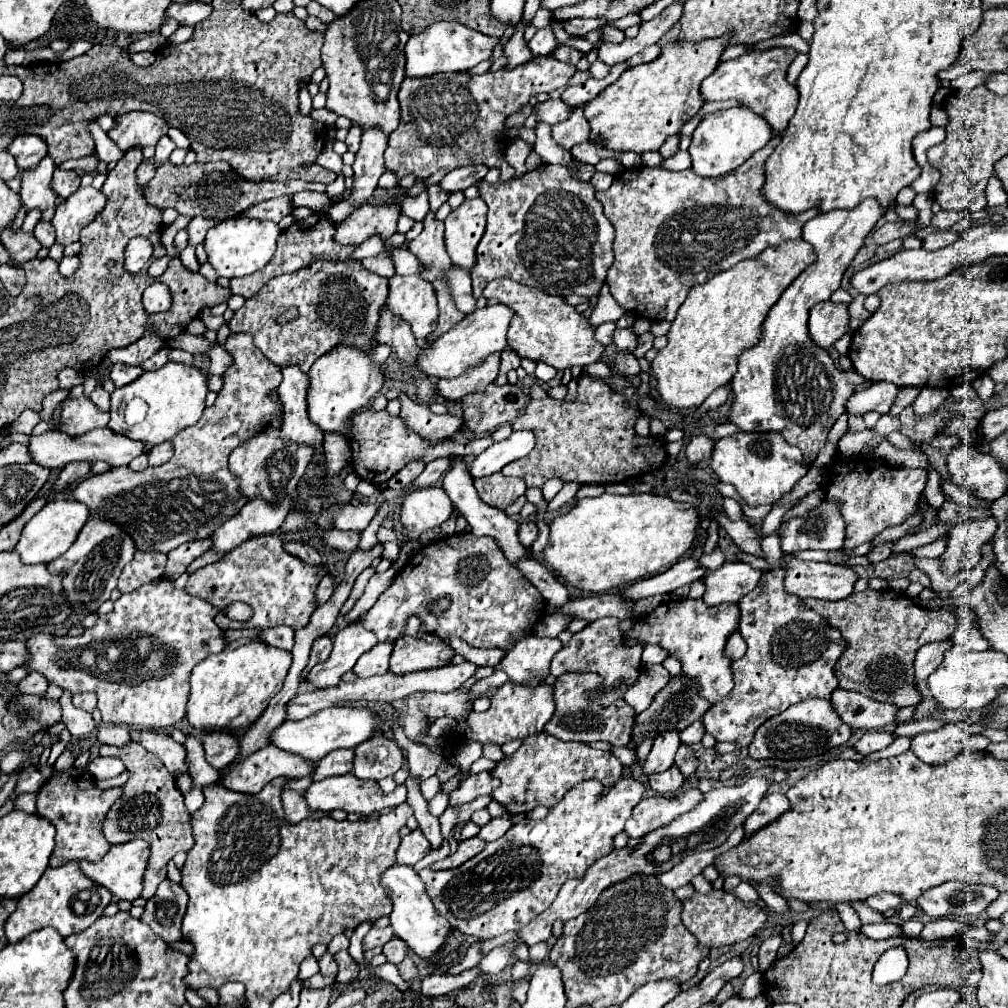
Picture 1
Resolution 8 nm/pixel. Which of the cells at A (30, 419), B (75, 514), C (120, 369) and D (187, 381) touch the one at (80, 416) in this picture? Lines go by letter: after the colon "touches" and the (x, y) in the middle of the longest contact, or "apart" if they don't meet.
A: apart
B: apart
C: apart
D: touches (109, 419)

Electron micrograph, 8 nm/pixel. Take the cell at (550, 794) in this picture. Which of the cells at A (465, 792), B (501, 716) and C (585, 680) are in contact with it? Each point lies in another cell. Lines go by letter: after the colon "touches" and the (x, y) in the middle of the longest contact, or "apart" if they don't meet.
A: touches (497, 778)
B: touches (533, 734)
C: touches (564, 739)

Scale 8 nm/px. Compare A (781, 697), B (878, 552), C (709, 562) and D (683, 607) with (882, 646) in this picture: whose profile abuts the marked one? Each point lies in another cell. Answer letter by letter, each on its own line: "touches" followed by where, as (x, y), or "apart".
A: touches (840, 633)
B: apart
C: apart
D: apart

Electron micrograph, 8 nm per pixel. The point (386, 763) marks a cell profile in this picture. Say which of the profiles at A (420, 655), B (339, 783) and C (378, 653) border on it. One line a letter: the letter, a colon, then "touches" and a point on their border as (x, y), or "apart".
A: apart
B: touches (364, 779)
C: apart

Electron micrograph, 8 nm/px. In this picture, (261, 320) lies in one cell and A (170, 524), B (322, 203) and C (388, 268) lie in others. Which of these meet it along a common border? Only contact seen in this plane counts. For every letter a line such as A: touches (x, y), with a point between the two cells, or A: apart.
A: touches (257, 347)
B: apart
C: touches (373, 272)

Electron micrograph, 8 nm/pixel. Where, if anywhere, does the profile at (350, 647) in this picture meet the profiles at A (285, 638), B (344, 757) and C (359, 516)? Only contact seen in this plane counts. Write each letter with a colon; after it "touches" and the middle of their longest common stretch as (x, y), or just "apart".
A: apart
B: apart
C: apart

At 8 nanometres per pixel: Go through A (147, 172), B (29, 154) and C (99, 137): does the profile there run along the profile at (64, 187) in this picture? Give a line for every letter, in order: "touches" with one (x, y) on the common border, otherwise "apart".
A: apart
B: apart
C: apart

